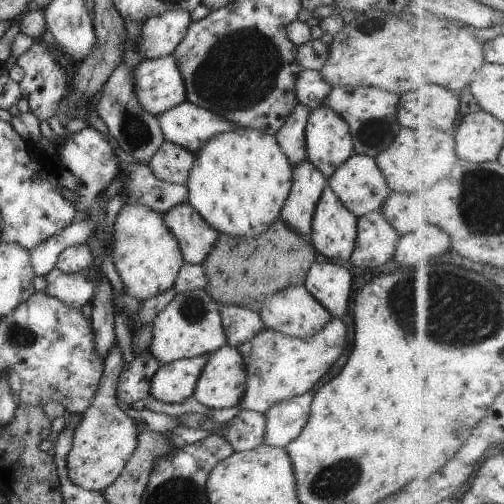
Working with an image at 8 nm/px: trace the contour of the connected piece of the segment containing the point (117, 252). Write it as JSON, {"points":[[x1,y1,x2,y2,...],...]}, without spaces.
{"points":[[126,203,118,212,112,230,115,238,113,246,114,265,125,285,124,289,130,295,144,302,152,296,164,293,174,287,175,281,179,277,180,268,185,264,185,261,180,244,166,225,162,213,147,208,142,203]]}

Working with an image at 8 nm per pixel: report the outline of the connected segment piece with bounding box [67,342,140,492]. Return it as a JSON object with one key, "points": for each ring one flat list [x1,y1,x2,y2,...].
{"points":[[116,342,103,360,103,374,96,393,88,409,81,415,73,435,72,449,67,457,68,475,75,486,88,491,103,492,111,486,120,477,138,447,138,423,134,424,134,420,120,410,115,396,123,364,123,354]]}

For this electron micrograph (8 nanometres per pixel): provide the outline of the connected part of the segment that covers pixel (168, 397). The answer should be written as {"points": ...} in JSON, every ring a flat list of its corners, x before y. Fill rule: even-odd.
{"points":[[204,354,161,365,149,385,151,398,165,404,182,403,189,398,209,356]]}

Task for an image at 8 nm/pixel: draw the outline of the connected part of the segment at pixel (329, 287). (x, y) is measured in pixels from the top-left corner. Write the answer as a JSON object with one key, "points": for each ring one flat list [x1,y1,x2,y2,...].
{"points":[[315,262,307,274,304,286,333,318,346,314,352,294,352,273,344,266]]}

